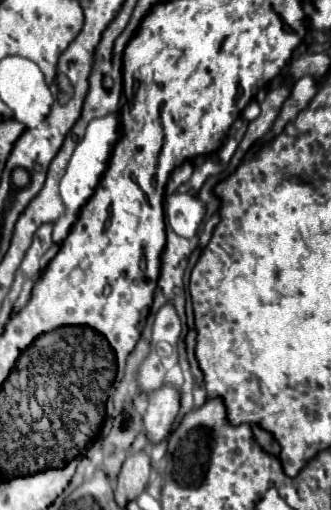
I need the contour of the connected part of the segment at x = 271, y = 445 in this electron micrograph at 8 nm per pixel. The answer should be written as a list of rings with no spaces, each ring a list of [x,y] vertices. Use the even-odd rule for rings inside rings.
[[[254,425],[252,431],[254,431],[254,437],[256,437],[256,441],[262,445],[264,451],[268,451],[268,453],[272,453],[272,455],[278,455],[278,453],[280,453],[280,445],[278,445],[278,441],[274,439],[272,433],[268,433],[266,429],[262,429],[262,427],[258,427],[258,425]]]

